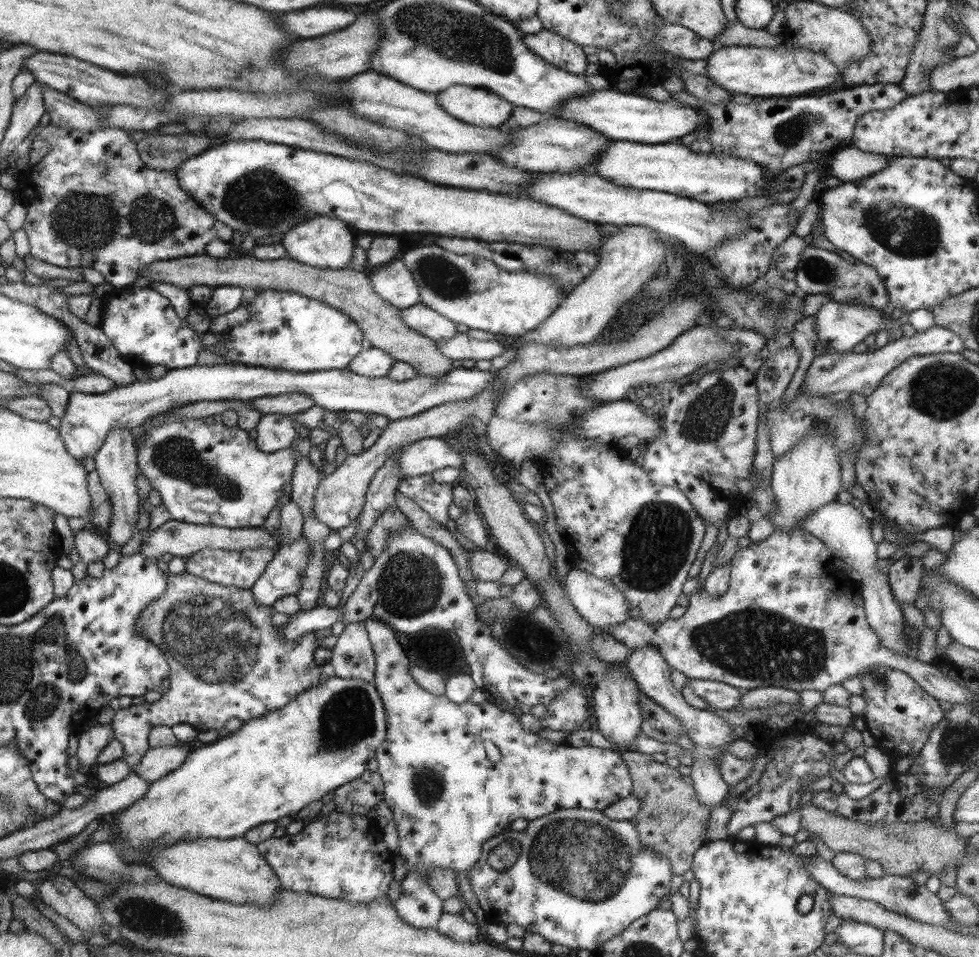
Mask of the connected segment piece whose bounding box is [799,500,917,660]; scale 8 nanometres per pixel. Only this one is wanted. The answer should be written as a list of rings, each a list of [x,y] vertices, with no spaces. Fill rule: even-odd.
[[[837,500],[819,506],[815,512],[811,512],[809,516],[805,516],[799,524],[799,528],[803,532],[807,532],[809,536],[817,538],[833,556],[833,560],[843,560],[845,562],[845,570],[855,570],[861,578],[859,590],[861,590],[861,598],[863,598],[863,608],[865,608],[865,616],[867,616],[867,624],[871,626],[871,630],[879,636],[881,644],[897,654],[903,654],[911,660],[915,660],[915,652],[917,648],[911,646],[907,642],[907,636],[903,634],[903,616],[899,610],[899,602],[893,598],[891,586],[889,586],[889,578],[885,574],[881,574],[879,568],[875,568],[877,562],[877,544],[871,540],[871,528],[869,528],[869,520],[863,518],[863,514],[859,514],[857,508],[853,508],[851,504],[841,504]]]

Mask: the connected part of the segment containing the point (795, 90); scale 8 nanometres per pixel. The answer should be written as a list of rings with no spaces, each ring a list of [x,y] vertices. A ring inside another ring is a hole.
[[[719,46],[711,52],[711,56],[705,60],[707,70],[705,76],[717,84],[719,88],[727,90],[729,94],[745,94],[753,96],[755,100],[761,98],[797,98],[807,96],[815,88],[825,88],[831,82],[837,80],[839,70],[835,70],[825,56],[815,56],[807,48],[791,48],[785,50],[783,46],[779,50],[769,48],[743,48],[743,46]]]

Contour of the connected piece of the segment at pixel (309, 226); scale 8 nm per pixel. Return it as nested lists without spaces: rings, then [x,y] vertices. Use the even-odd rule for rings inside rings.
[[[305,216],[303,222],[299,222],[287,234],[283,234],[281,246],[285,248],[289,260],[295,260],[313,268],[323,268],[323,270],[341,270],[341,268],[347,268],[349,262],[353,260],[355,246],[353,246],[351,236],[353,234],[347,230],[347,224],[339,218]]]

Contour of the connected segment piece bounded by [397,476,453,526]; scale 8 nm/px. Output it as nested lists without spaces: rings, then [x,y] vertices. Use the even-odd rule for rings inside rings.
[[[411,476],[399,482],[397,492],[401,492],[403,496],[409,496],[439,526],[443,526],[449,520],[447,506],[453,502],[451,484],[435,484],[433,476]]]

